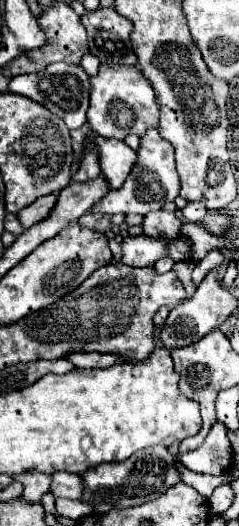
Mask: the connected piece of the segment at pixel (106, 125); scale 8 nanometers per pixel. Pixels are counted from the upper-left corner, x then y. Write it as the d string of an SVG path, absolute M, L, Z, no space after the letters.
M102 64L98 76L90 78L90 110L88 124L102 138L124 140L128 134L142 136L148 128L158 128L156 94L136 66Z

